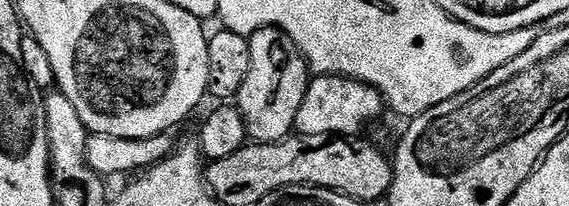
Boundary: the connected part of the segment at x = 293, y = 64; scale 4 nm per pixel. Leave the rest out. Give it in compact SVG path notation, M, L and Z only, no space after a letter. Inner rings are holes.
M262 27L249 38L249 73L239 90L237 106L251 143L276 143L295 131L297 109L301 109L301 101L305 101L309 68L294 41L280 27Z

